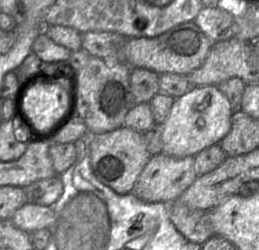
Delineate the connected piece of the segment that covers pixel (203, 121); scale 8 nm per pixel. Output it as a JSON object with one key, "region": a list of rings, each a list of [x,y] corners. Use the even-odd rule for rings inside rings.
{"region":[[[217,85],[192,87],[184,95],[175,98],[167,119],[162,124],[162,153],[173,157],[195,156],[205,148],[219,142],[229,133],[232,115],[235,110],[228,98],[218,89]]]}

